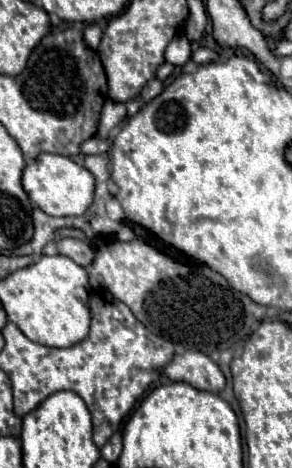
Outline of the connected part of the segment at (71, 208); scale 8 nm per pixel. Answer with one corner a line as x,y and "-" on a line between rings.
40,153
34,161
30,161
22,171
22,187
28,193
30,201
36,203
46,215
64,217
64,215
82,215
94,195
94,177
88,169
74,163
70,157

